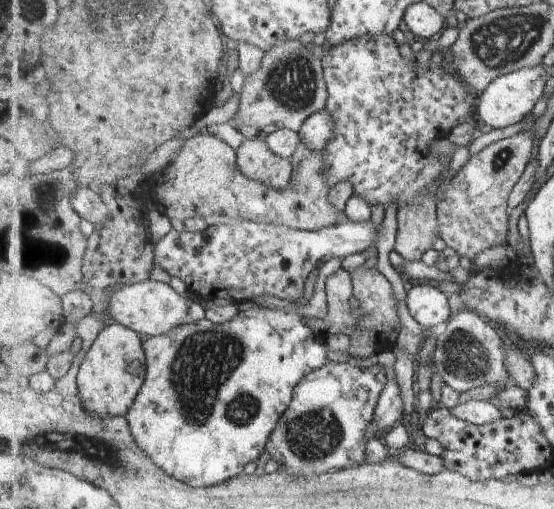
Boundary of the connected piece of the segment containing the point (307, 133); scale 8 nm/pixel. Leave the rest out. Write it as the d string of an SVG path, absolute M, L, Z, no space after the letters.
M328 110L312 114L301 129L304 144L310 150L324 151L335 134L336 122Z

